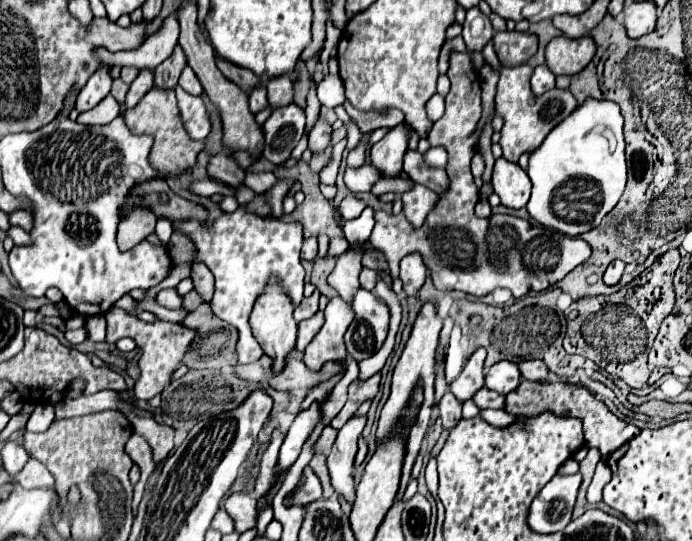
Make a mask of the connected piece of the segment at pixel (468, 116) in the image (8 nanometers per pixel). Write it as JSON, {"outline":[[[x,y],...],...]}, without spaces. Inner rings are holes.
{"outline":[[[459,51],[449,55],[447,77],[451,79],[451,91],[445,97],[445,113],[433,123],[427,139],[431,145],[447,149],[449,163],[445,171],[451,179],[451,187],[443,197],[439,197],[437,207],[429,213],[421,229],[409,225],[403,213],[387,215],[385,211],[377,211],[375,229],[369,241],[373,241],[373,247],[385,255],[393,279],[399,277],[399,261],[405,255],[431,249],[431,277],[437,289],[457,289],[483,297],[497,287],[505,287],[517,299],[529,291],[543,291],[581,265],[591,255],[591,245],[581,237],[567,237],[559,231],[531,225],[529,221],[513,215],[491,215],[487,219],[479,219],[475,215],[473,209],[478,202],[479,191],[469,171],[469,163],[477,143],[473,129],[481,117],[481,83],[469,55]],[[535,237],[539,237],[539,261],[531,259],[529,251]]]}

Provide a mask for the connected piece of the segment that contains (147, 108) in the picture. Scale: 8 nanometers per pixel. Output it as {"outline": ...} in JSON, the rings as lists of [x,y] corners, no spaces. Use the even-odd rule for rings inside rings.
{"outline":[[[153,87],[135,107],[133,113],[123,113],[125,125],[139,135],[151,135],[153,147],[151,147],[151,157],[149,163],[159,171],[159,177],[165,177],[167,173],[185,173],[195,165],[197,153],[203,149],[203,141],[193,141],[181,123],[177,101],[175,101],[175,89],[163,91],[161,87]]]}

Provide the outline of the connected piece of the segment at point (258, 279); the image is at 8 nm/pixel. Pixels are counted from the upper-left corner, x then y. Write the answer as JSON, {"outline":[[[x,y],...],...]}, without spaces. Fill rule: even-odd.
{"outline":[[[239,207],[235,213],[223,215],[217,221],[213,221],[213,225],[199,221],[183,221],[175,223],[173,227],[181,229],[195,241],[195,261],[205,261],[211,273],[215,275],[215,295],[211,299],[213,313],[239,329],[239,363],[257,361],[263,355],[263,349],[253,339],[249,325],[249,315],[251,307],[255,305],[255,299],[261,295],[261,291],[267,287],[271,279],[277,279],[281,287],[287,287],[287,293],[295,305],[299,305],[303,299],[305,269],[299,257],[303,243],[301,223],[265,219]]]}

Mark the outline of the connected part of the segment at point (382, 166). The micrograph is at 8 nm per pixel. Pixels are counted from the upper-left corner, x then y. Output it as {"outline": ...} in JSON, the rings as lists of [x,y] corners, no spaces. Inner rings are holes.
{"outline":[[[403,125],[393,127],[371,151],[371,163],[383,179],[395,179],[403,171],[403,155],[407,151],[407,129]]]}

